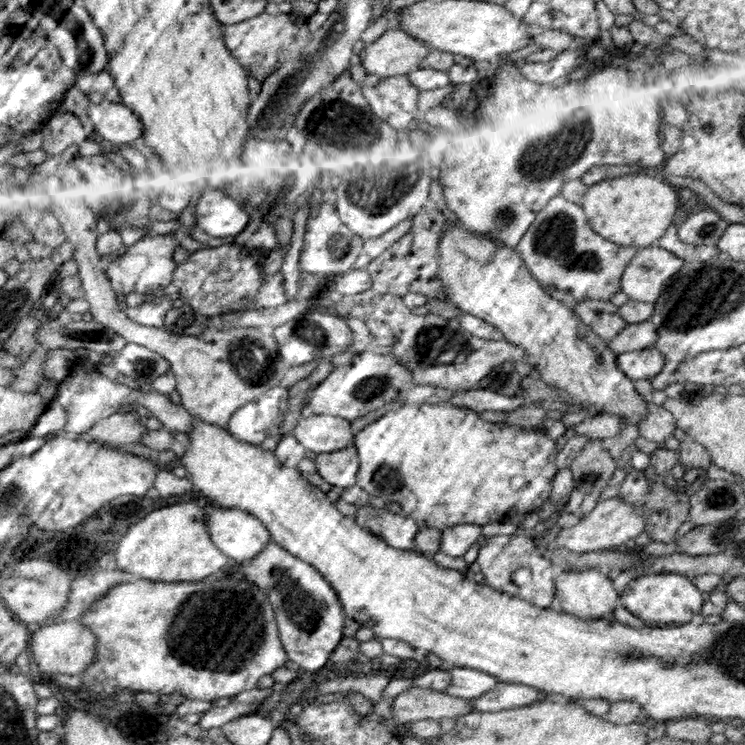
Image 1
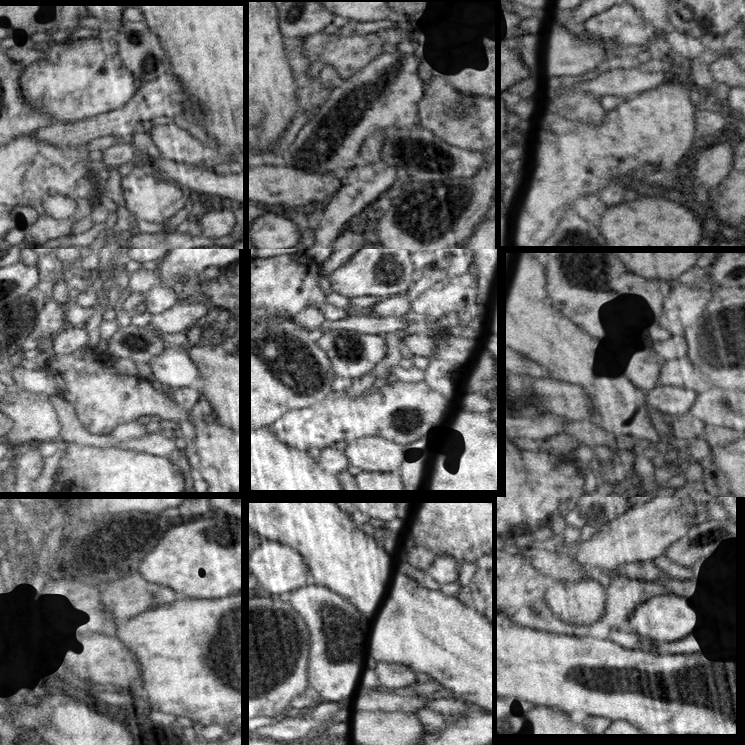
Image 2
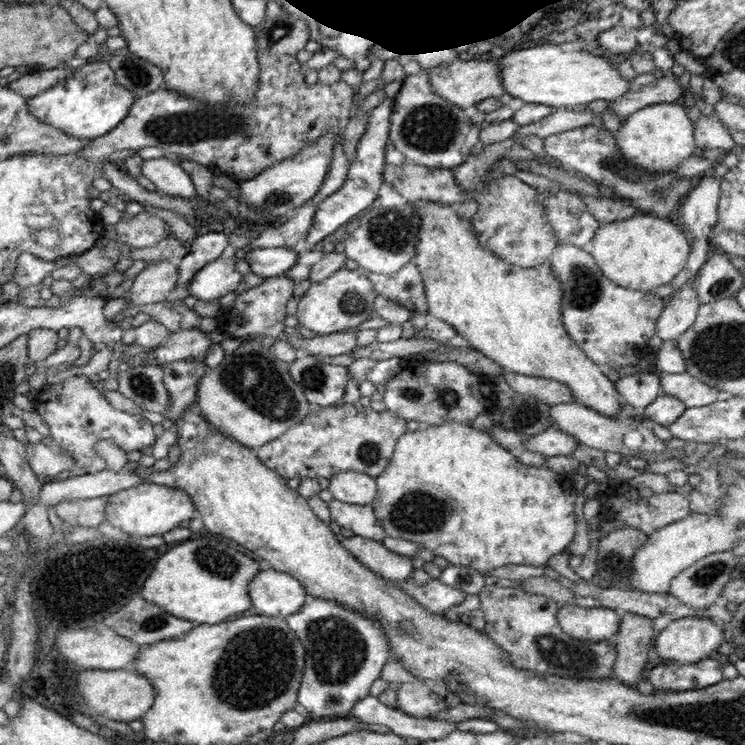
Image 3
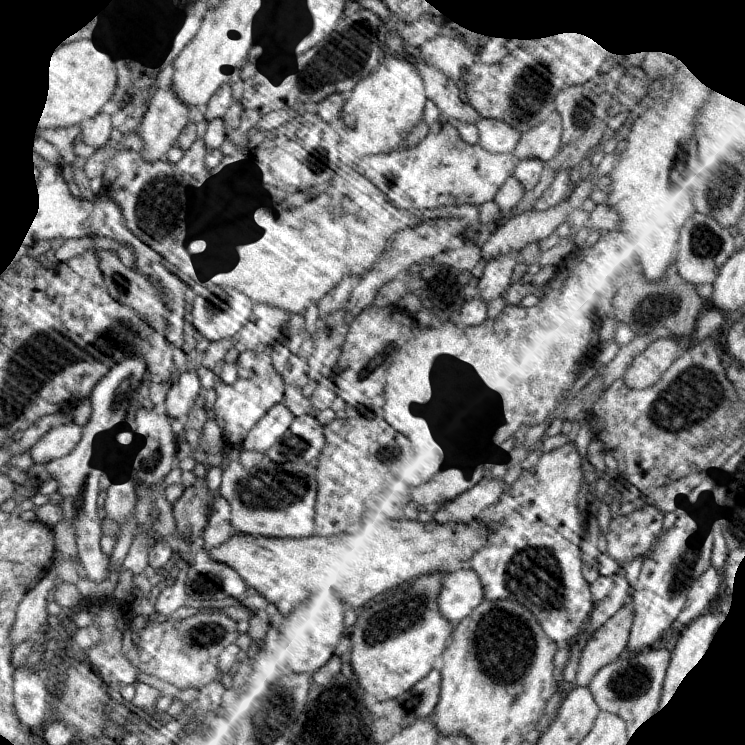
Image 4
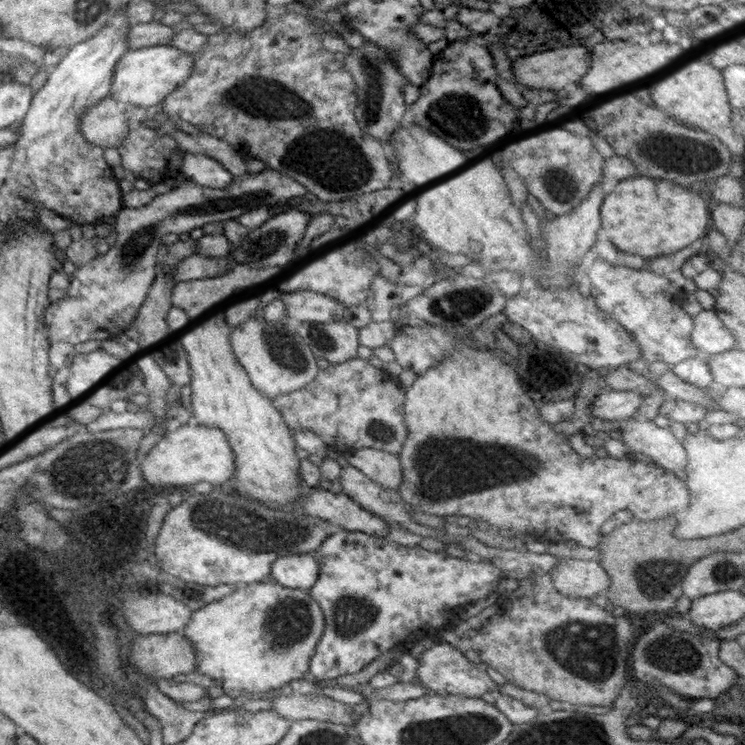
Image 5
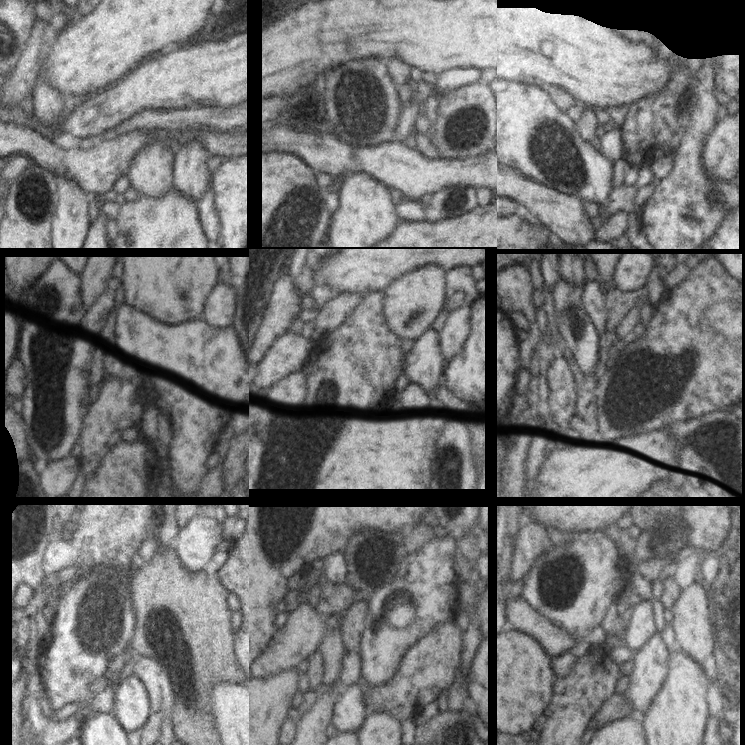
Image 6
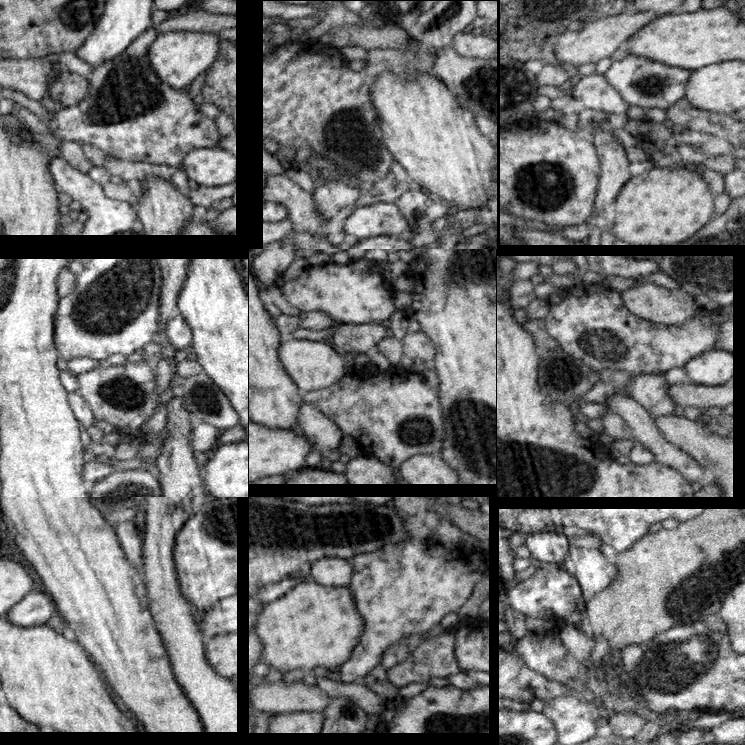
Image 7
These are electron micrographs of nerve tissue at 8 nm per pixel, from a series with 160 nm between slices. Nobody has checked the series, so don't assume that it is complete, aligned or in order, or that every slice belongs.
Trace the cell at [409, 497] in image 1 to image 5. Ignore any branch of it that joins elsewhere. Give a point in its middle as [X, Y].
[476, 447]

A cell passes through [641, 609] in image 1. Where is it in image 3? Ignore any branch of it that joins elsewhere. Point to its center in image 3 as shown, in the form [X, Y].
[686, 641]

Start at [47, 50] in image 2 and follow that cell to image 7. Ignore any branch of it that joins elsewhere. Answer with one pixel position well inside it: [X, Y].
[178, 58]

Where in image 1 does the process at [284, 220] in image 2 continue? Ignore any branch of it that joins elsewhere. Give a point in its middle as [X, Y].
[217, 214]

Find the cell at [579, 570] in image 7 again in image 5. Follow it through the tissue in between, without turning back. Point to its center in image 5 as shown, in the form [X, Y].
[577, 579]

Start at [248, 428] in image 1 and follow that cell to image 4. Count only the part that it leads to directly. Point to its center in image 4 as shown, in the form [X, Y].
[360, 456]

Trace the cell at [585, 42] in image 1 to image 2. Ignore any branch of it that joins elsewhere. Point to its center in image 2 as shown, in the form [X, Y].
[623, 25]

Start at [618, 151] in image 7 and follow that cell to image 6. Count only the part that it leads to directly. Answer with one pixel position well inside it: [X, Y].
[522, 618]

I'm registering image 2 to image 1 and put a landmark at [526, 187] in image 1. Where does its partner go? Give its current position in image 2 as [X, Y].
[542, 211]

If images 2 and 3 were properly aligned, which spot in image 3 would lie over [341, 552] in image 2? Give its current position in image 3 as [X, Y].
[323, 570]

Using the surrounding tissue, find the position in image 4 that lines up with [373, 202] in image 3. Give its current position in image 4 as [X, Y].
[187, 295]

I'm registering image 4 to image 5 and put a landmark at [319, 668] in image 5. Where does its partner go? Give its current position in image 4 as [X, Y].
[560, 628]

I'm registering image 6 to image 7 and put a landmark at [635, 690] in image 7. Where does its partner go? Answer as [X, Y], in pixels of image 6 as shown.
[81, 558]

